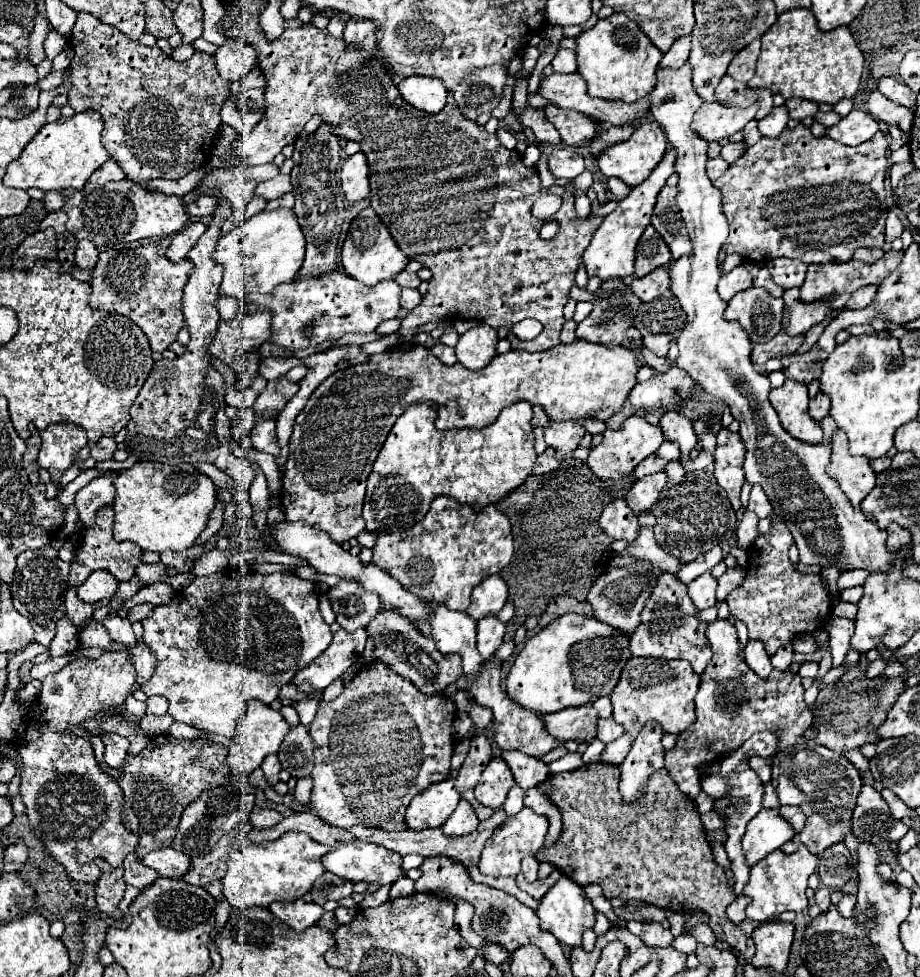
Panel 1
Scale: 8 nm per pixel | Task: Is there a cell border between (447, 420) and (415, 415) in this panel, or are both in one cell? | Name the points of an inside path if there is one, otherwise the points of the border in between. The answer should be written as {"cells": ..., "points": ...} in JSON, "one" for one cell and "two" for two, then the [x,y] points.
{"cells":"two","points":[[385,441],[396,420],[407,410],[407,407],[417,403],[428,403],[435,410],[436,428],[440,430],[486,428]]}

